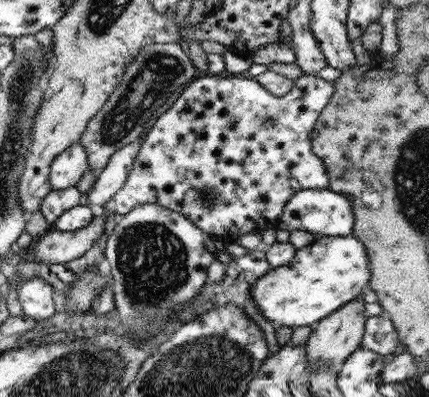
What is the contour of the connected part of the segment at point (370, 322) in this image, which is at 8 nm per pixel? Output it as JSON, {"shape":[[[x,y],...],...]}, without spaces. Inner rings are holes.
{"shape":[[[385,314],[368,317],[365,320],[362,347],[390,358],[396,354],[398,341],[400,342],[398,332],[393,322]]]}

